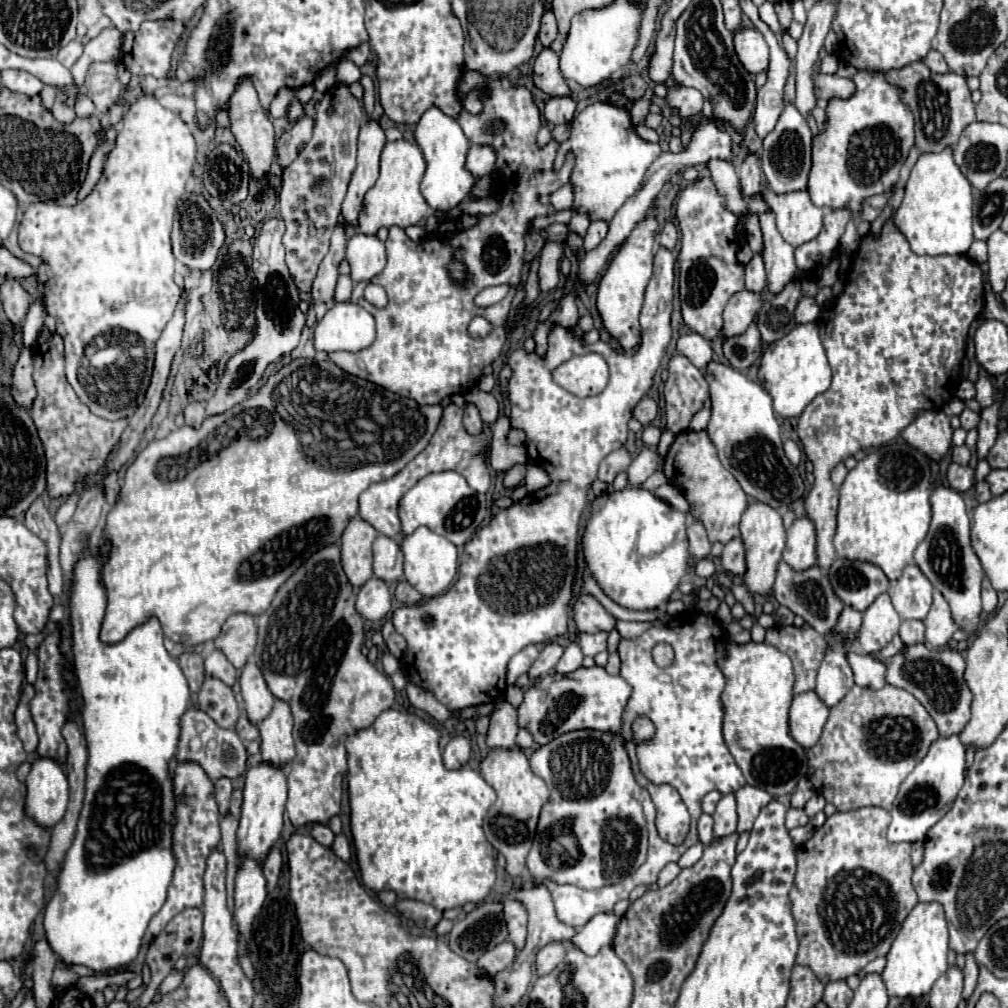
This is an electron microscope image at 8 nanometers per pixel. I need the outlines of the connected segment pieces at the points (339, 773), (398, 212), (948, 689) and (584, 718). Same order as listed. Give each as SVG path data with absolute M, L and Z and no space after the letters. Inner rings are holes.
M337 544L325 546L309 556L277 590L273 604L263 614L259 614L255 622L259 628L255 662L261 668L273 696L285 700L291 706L295 720L293 738L297 756L289 764L287 772L287 814L293 826L299 830L307 830L307 824L311 822L329 824L329 820L337 816L341 808L343 776L347 772L347 752L343 746L345 738L361 728L367 728L383 710L391 708L395 690L403 690L407 686L407 676L399 670L395 674L395 682L391 682L361 654L363 618L355 610L355 592L341 568Z
M407 140L387 142L381 152L381 174L377 178L377 184L365 194L365 204L359 216L359 232L377 234L381 226L407 228L419 224L421 218L429 212L429 206L419 192L423 174L425 174L425 158L417 144Z
M913 644L905 646L905 652L901 652L901 656L887 660L887 664L887 684L911 692L931 714L941 736L951 736L953 732L959 734L967 726L971 718L973 694L965 682L965 658L957 650L929 650L925 644Z
M603 666L577 668L569 676L551 676L525 692L523 704L517 708L519 726L529 728L539 746L549 744L561 734L573 730L599 730L619 734L623 726L623 708L631 698L631 686L621 676L611 676Z

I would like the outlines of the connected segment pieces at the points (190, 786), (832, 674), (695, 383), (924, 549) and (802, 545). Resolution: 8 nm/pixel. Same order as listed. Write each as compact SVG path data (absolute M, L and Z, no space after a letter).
M185 762L179 764L173 776L173 786L175 786L175 796L177 796L177 824L173 828L173 850L177 852L177 868L173 874L173 882L169 886L169 896L167 902L163 904L161 912L153 916L147 928L145 940L151 940L165 928L165 924L185 908L201 908L203 904L203 874L207 868L207 858L213 850L219 848L219 806L213 798L213 782L205 774L205 770L197 762Z
M843 606L841 614L837 618L837 624L831 630L831 636L827 636L827 648L825 648L825 656L823 656L819 674L817 674L817 688L815 688L815 692L821 696L821 700L827 706L837 704L849 692L849 688L855 684L853 682L853 670L849 666L847 654L855 648L861 624L863 624L863 614L857 612L857 610L853 610L853 608L849 608L849 606Z
M675 354L671 360L669 360L669 378L665 382L665 418L667 418L667 428L675 434L679 432L685 432L687 426L689 426L689 420L695 412L699 412L703 408L703 402L709 398L709 392L707 392L707 380L703 378L703 372L693 366L685 356L679 356Z
M937 484L937 488L933 490L931 506L933 506L931 528L925 540L915 550L915 562L921 568L921 572L929 578L933 588L945 596L945 600L951 606L953 618L957 620L961 630L973 634L973 630L981 622L979 614L981 614L983 568L977 554L971 548L971 538L969 538L971 520L961 494L953 492L953 488L945 488L945 484Z
M807 516L797 518L787 530L783 560L797 570L805 570L817 564L817 532L815 524Z

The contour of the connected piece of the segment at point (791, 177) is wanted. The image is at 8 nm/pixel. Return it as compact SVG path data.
M785 102L777 126L763 140L763 154L761 154L761 170L775 194L787 194L807 188L807 176L811 168L811 138L813 134L801 112L795 108L793 102Z

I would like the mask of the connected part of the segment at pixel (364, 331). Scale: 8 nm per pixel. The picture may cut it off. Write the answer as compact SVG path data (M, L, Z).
M353 302L333 304L333 308L327 310L323 320L317 322L315 328L315 350L359 352L371 346L373 340L375 340L373 316Z

